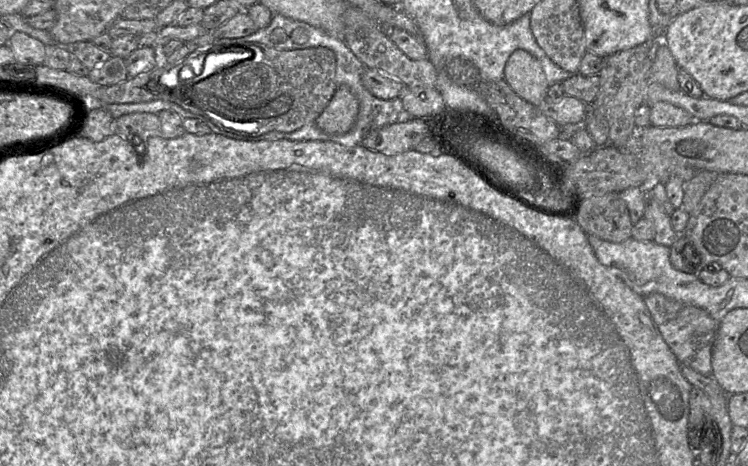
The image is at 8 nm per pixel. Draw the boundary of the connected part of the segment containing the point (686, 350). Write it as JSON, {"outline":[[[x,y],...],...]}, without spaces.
{"outline":[[[660,293],[647,295],[645,302],[659,332],[680,364],[703,375],[712,375],[713,346],[720,322],[700,306],[671,299]]]}

